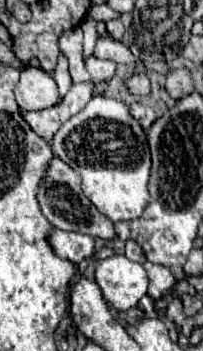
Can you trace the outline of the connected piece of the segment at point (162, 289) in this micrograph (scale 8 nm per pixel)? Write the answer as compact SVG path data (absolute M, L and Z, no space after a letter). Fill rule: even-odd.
M144 261L142 263L144 269L148 271L148 279L150 279L150 285L148 285L148 295L154 297L154 299L160 299L164 297L178 281L176 277L172 275L172 271L164 265L156 265L156 263L150 263L150 261Z

